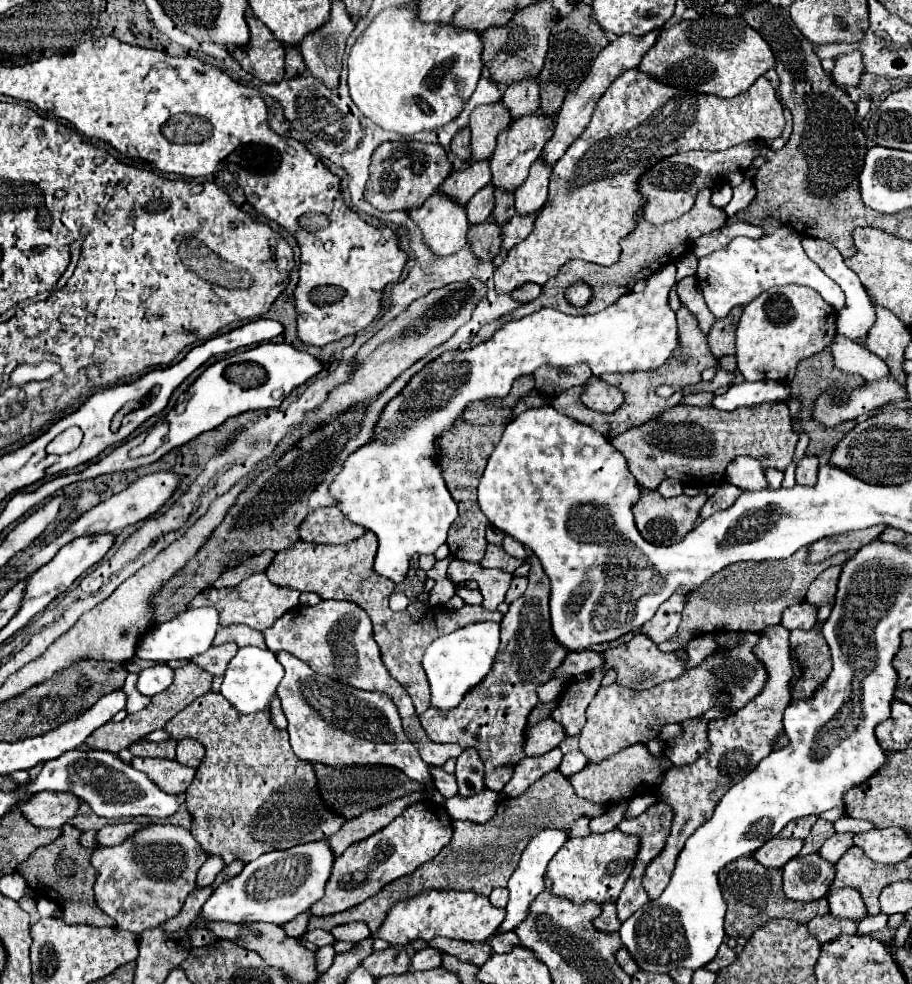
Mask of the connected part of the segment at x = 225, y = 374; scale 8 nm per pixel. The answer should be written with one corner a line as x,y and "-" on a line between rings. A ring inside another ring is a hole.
267,342
267,344
259,344
255,348
249,348
249,350
243,350
243,352
237,352
237,356
231,356
231,358
225,358
225,360
219,360
215,364
211,364
191,386
189,390
179,398
177,406
171,410
171,416
169,416
169,432
167,436
163,438
163,446
160,446
159,450
151,456
145,456
145,458
131,459
128,456
128,452
125,448
131,448
135,444
143,442
145,433
142,433
133,440
129,440
115,448
111,454
107,454
105,458
93,462
91,466
87,466
83,472
77,472
77,474
65,474
65,476
57,476
49,482
45,482
41,488
37,488
35,492
21,492
21,510
29,512
31,508
35,508
37,504
41,504
45,498
53,496
57,490
61,490
63,486
71,484
71,482
77,482
77,480
85,480
85,478
97,478
101,474
111,474
111,472
120,472
125,470
135,470
140,466
147,466
151,462
157,462
163,454
167,454
169,450
177,448
177,446
183,446
187,444
189,440
193,440
195,436
203,434
203,432
209,432
221,424
227,422
227,418
233,418
233,416
239,416
243,412
249,412
249,410
265,410
265,408
271,408
271,406
277,406
277,400
273,400
271,392
281,388
285,390
285,394
289,394
293,388
305,384
309,378
317,376
319,372
323,370
323,362
307,352
301,352
289,344
273,344
273,342

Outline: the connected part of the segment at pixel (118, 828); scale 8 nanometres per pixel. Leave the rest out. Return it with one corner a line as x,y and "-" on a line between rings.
133,822
109,824
109,826
103,826
103,828
97,830
95,842
97,842
97,846
115,846
115,844
123,842
127,836
131,836
139,828
143,828
143,824
133,824

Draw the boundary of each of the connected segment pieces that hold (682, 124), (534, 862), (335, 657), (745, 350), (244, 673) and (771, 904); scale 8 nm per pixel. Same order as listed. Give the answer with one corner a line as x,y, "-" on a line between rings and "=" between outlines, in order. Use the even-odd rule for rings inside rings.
639,68
627,70
613,80
605,94
597,100
591,122
583,134
567,148
563,158
553,166
549,198
535,220
535,230
515,248
509,250
505,262
495,270
495,290
499,294
511,294
511,290
523,286
525,282
535,282
543,286
549,278
557,276
559,268
571,258
585,262
611,266
619,260
621,246
619,240
629,234
629,228
635,224
635,214
643,210
643,198
637,194
637,178
661,158
677,152
689,150
725,150
749,140
773,142
781,136
785,128
783,104
777,98
771,82
761,76
755,84
735,98
719,98
713,94
697,94
689,90
671,88
661,84
647,72
=
547,830
547,832
539,832
539,834
529,842
529,846
525,848
525,852
523,852
523,856
521,856
521,862
519,862
517,870
513,872
513,876
509,878
509,884
507,884
507,888
509,888
509,904
507,904
507,908
505,908
505,912
507,912
507,914
505,914
505,920
503,920
501,926
497,928
499,934
501,934
501,932
515,930
515,928
527,918
531,902
535,900
535,896
537,896
539,892
545,890
543,874
545,874
545,870
547,870
547,864
549,864
549,860
555,856
555,852
565,844
565,840
567,840
565,830
=
323,600
317,606
295,606
293,610
285,612
271,628
263,630
267,648
277,654
281,650
293,654
295,658
303,660
305,664
313,666
317,674
329,676
341,684
349,684
353,688
361,690
379,690
391,696
395,706
399,708
399,716
403,720
403,730
407,738
415,744
419,750
423,762
431,766
443,766
449,758
459,758
463,752
461,746
453,744
435,744
427,738
427,734
421,730
421,724
417,722
417,714
413,708
413,702
409,694
403,690
397,680
391,678
387,672
381,656
379,646
373,638
373,628
369,622
369,616
353,602
337,602
337,600
=
775,286
743,308
737,326
737,368
747,382
775,380
791,382
803,358
825,350
835,334
837,312
807,286
=
255,646
239,648
235,658
231,660
231,666
225,672
221,694
237,708
241,714
251,714
257,710
265,710
271,706
271,698
277,692
277,686
283,678
283,666
279,664
277,656
273,656
269,650
261,650
=
741,856
719,872
719,886
727,904
725,914
725,932
731,938
751,938
751,934
765,922
773,918
793,918
801,924
807,924
809,918
829,912
827,898
813,902
789,900
781,886
781,868
765,868
755,860
755,856

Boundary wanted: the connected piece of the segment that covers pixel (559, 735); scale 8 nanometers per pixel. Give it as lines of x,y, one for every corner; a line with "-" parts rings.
547,718
547,720
531,726
531,730
527,730
525,754
527,756
547,754
555,746
559,746
563,740
565,740
565,732
561,730
561,726
557,726
557,722
553,722
551,718

